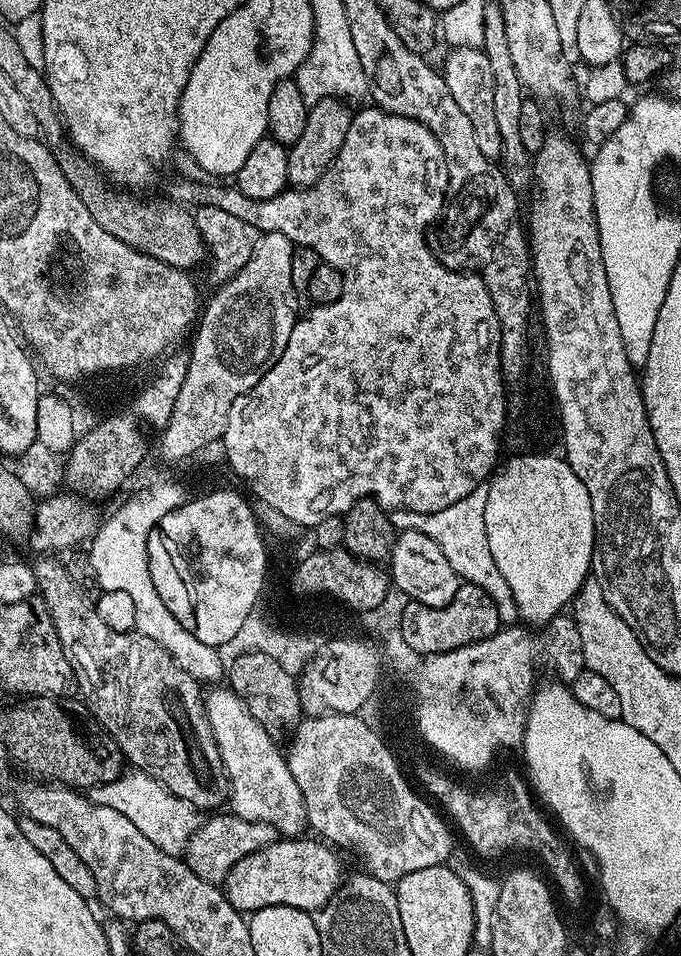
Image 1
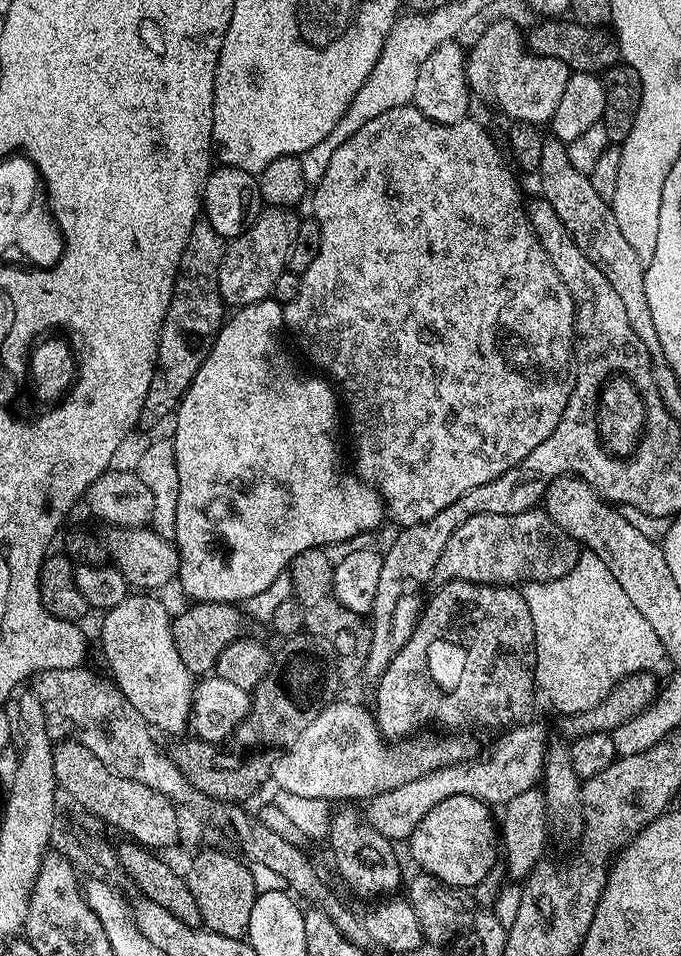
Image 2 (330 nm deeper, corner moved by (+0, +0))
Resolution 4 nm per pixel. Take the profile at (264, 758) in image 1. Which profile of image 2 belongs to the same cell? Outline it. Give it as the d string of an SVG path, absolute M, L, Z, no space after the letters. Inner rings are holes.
M129 594L118 606L103 613L104 621L100 624L100 644L104 647L104 656L108 659L108 668L112 671L111 679L120 693L146 718L146 722L156 730L180 732L187 729L192 714L192 694L194 677L190 670L178 658L178 646L174 646L172 633L173 617L168 616L168 608L152 594Z

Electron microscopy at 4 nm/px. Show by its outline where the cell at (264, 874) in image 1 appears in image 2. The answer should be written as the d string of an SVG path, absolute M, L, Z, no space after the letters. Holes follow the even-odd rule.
M454 795L436 804L408 839L419 869L454 888L472 890L483 882L498 862L498 828L491 812L489 805L472 795Z

